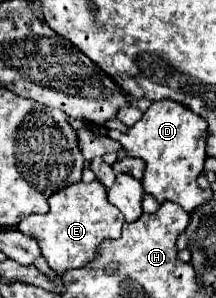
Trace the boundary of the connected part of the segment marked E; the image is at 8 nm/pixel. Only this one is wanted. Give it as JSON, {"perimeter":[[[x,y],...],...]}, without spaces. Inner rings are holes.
{"perimeter":[[[97,180],[91,184],[75,182],[73,186],[65,186],[65,190],[49,198],[49,206],[51,210],[47,214],[33,214],[21,220],[17,230],[39,242],[47,264],[59,274],[91,262],[97,254],[97,246],[105,238],[119,238],[125,224],[121,212],[107,200],[107,190]]]}

